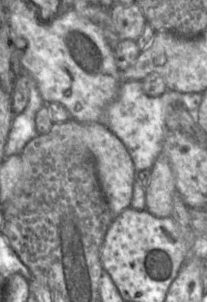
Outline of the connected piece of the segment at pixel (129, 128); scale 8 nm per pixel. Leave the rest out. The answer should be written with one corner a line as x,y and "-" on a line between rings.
137,80
122,82
116,98
107,106
104,124
126,147
137,172
151,169
162,153
167,114
177,106
182,106
179,92
168,89
158,97
149,97
143,91
142,81

